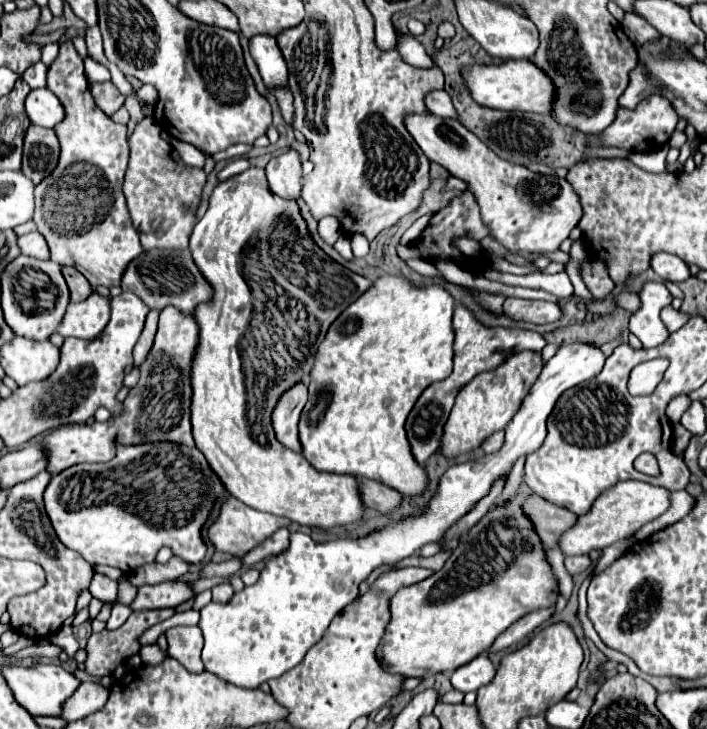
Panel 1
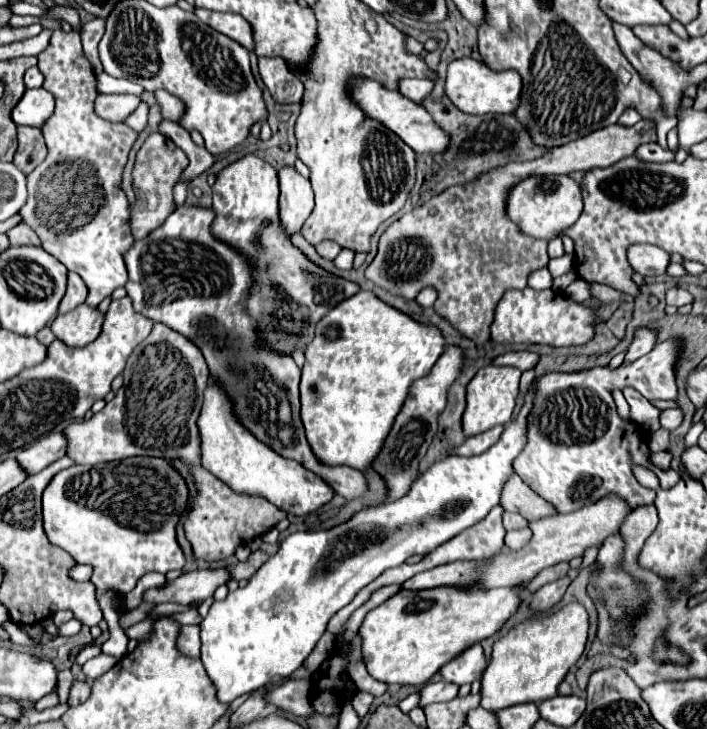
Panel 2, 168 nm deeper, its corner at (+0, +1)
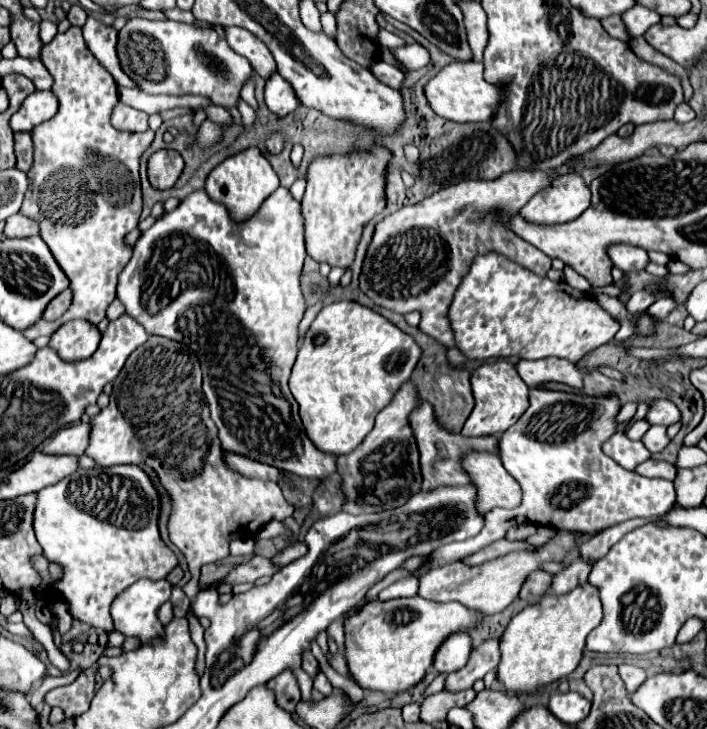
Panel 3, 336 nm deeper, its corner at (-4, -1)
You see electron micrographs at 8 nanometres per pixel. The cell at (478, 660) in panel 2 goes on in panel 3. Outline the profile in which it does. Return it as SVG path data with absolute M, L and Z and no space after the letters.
M458 631L456 635L450 635L448 639L444 639L444 643L440 645L440 651L436 651L436 659L434 659L432 667L438 673L458 671L460 667L466 665L470 651L472 651L472 641L470 641L468 633Z

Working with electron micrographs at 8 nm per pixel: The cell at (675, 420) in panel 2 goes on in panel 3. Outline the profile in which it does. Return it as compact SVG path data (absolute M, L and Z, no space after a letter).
M652 399L648 401L648 413L646 413L646 421L650 425L672 425L676 421L680 421L680 411L678 407L670 401L670 399Z

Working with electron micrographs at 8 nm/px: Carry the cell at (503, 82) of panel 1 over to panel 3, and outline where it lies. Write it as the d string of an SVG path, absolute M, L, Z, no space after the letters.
M454 61L446 67L442 67L426 85L424 95L432 107L432 111L448 121L456 123L470 123L470 121L490 121L494 109L498 107L498 101L502 97L502 91L496 85L490 85L482 77L482 63L468 61L460 63Z

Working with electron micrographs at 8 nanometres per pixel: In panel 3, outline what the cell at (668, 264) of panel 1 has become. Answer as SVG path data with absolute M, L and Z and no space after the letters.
M620 243L614 247L608 247L608 257L622 271L642 271L650 261L644 249L632 247L632 245L620 245Z

